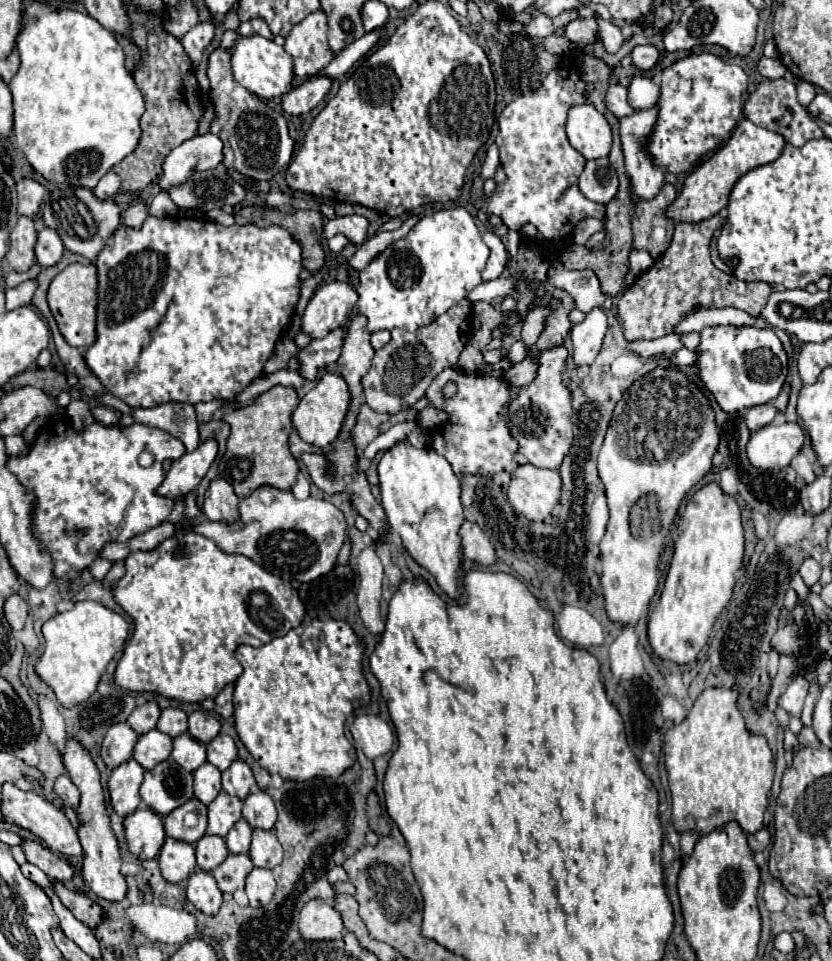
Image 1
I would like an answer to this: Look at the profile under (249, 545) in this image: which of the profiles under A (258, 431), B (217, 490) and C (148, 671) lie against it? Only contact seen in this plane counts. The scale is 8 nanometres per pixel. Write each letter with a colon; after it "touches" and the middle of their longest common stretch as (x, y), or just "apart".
A: touches (266, 485)
B: touches (226, 520)
C: touches (235, 552)

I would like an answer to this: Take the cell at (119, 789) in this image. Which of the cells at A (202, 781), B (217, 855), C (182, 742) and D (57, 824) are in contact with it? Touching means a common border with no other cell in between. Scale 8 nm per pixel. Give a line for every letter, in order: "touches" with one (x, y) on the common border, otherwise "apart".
A: apart
B: apart
C: apart
D: apart

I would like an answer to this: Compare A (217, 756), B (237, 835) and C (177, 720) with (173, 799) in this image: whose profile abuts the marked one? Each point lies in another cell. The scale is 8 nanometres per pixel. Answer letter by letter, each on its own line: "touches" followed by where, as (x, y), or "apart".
A: apart
B: apart
C: apart

